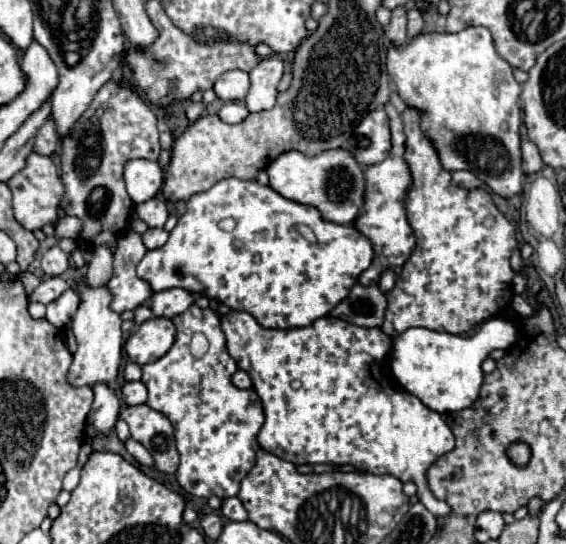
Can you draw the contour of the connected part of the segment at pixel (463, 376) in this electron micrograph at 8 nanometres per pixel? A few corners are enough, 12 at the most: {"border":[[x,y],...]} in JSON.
{"border":[[515,321],[457,337],[411,327],[393,341],[401,387],[437,413],[471,407],[481,363]]}

